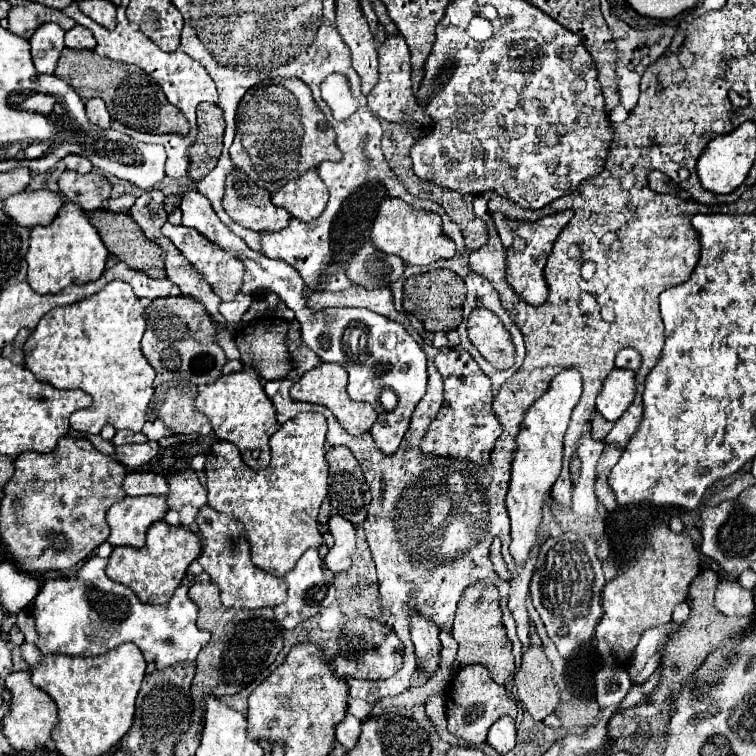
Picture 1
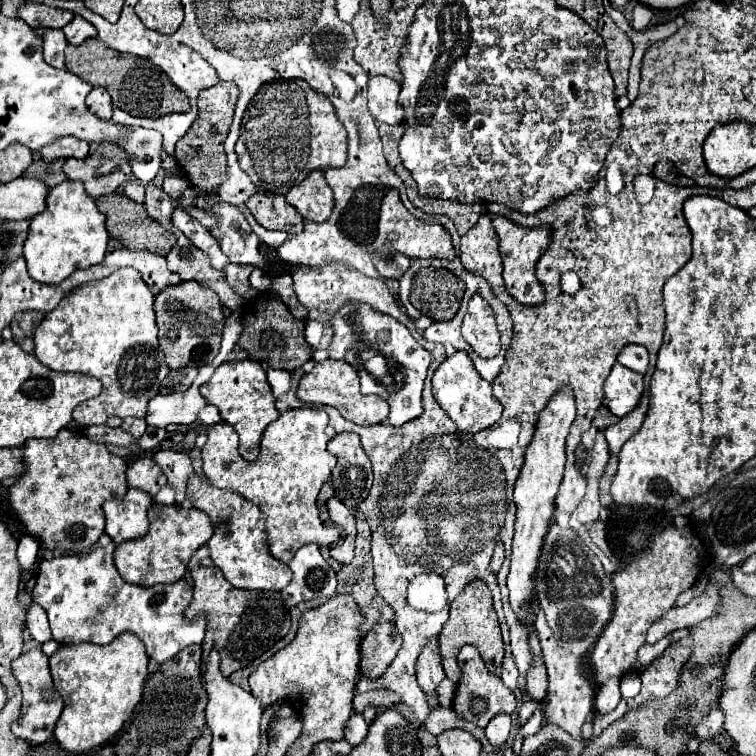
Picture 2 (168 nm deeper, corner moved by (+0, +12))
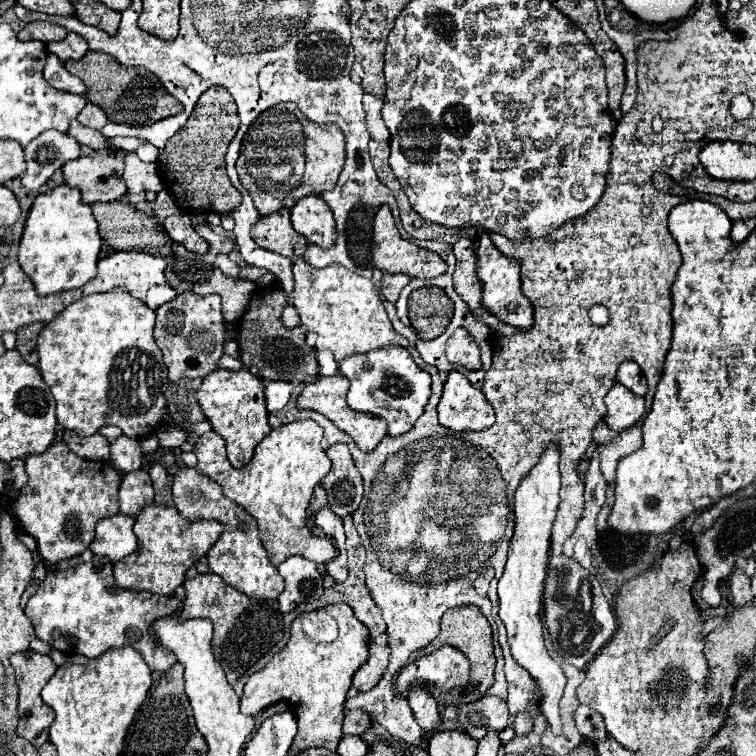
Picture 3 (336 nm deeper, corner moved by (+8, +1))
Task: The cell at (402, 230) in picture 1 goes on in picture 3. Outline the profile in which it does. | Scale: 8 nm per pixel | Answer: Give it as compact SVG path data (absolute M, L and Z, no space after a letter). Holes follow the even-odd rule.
M384 205L378 209L374 216L374 249L372 249L372 265L384 273L406 273L410 277L422 277L432 279L446 271L446 263L440 259L440 255L416 247L412 241L406 241L400 237L394 217L390 213L390 207Z

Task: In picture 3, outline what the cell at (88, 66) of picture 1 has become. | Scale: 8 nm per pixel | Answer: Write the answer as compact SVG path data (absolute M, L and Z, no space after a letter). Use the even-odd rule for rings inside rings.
M88 51L80 61L68 61L64 65L66 65L68 73L72 73L84 81L84 85L88 87L86 99L96 103L98 107L102 107L108 113L110 121L140 127L140 125L152 125L152 123L156 123L164 117L176 115L184 109L182 103L178 99L174 99L148 69L124 67L106 53Z

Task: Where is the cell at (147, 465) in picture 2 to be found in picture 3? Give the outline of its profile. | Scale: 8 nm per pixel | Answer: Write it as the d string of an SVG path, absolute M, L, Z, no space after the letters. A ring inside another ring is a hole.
M148 471L126 473L120 487L120 513L136 517L146 505L154 501L154 487Z

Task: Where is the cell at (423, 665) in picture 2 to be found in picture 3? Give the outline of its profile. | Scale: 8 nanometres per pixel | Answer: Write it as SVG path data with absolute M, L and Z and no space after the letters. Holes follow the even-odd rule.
M412 687L408 693L408 703L414 711L418 725L426 733L434 733L440 725L440 713L438 713L438 703L430 695L430 691L424 687Z

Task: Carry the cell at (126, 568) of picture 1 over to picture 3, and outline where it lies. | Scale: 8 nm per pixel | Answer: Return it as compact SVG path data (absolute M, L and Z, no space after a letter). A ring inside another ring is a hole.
M150 503L140 511L134 523L134 533L138 537L138 547L134 553L114 563L114 579L120 587L150 591L158 595L172 595L176 587L184 583L186 571L208 553L208 549L218 541L224 531L218 521L188 521L178 515L174 505Z

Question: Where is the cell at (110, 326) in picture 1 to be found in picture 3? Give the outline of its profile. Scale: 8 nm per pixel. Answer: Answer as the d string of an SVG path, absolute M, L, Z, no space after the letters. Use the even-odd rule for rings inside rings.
M108 291L82 297L40 331L38 369L56 399L56 419L62 427L80 431L80 435L94 435L104 425L116 425L132 439L144 439L162 427L168 373L162 351L154 343L154 319L156 313L126 291Z

